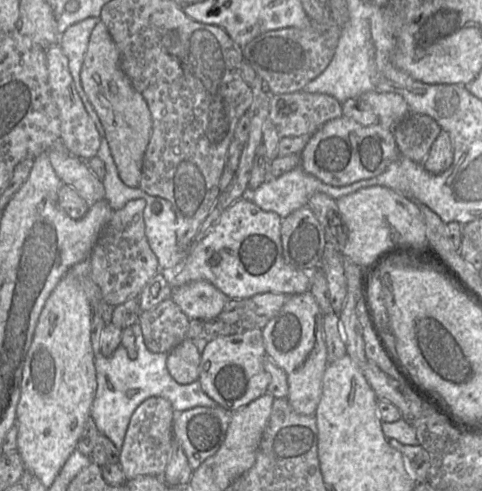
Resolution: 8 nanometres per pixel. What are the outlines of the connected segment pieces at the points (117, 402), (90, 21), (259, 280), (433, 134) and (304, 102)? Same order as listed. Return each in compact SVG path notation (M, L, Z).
M138 322L131 326L135 335L137 357L130 359L127 350L120 345L110 357L98 353L94 357L97 389L91 406L91 417L96 428L107 437L120 451L132 414L147 398L163 397L167 399L174 412L183 412L195 407L219 406L201 388L198 380L189 384L177 383L166 367L168 353L152 353L144 343L144 337Z
M100 16L88 17L80 22L71 25L60 36L60 46L64 55L68 59L69 71L73 78L75 88L84 104L84 107L94 122L99 135L105 138L104 128L93 106L86 96L80 78L81 68L83 65L84 57L86 55L91 33L96 24L99 22Z
M239 199L220 216L217 224L196 244L193 243L179 268L168 276L172 288L193 281L208 281L229 299L247 299L266 292L287 295L310 290L311 273L295 269L283 257L282 218L265 211L251 199Z
M410 113L392 129L401 155L421 164L441 131L435 119L419 113Z
M297 91L272 95L269 114L263 127L263 145L269 161L277 158L279 142L285 137L312 136L327 121L343 115L340 102L334 97L321 93Z

